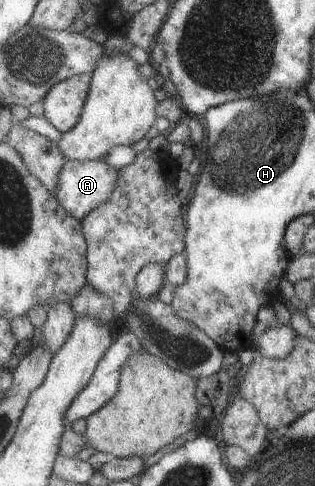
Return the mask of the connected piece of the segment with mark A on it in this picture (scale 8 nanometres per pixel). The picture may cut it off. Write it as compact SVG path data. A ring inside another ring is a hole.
M65 159L65 164L59 170L57 188L55 188L53 194L57 202L73 218L81 221L87 216L87 212L95 210L97 206L101 206L103 202L107 202L111 198L111 192L115 190L115 184L117 184L117 178L119 178L119 170L113 168L113 166L107 166L103 161L87 160L87 162L79 162L79 160Z

